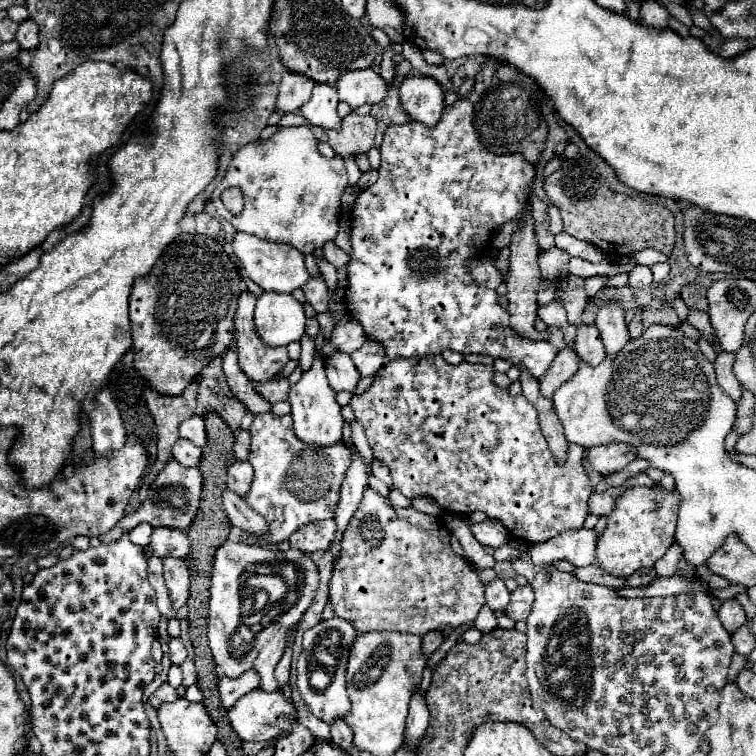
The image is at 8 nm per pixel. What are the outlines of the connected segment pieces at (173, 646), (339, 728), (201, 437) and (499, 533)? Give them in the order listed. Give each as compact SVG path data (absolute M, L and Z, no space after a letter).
M171 639L169 641L169 661L173 665L181 665L185 661L185 657L187 657L187 649L181 643L181 639Z
M335 719L331 725L331 741L337 743L343 751L351 751L351 739L353 739L353 731L349 731L347 723L343 719Z
M199 415L185 419L179 425L179 435L189 439L191 443L195 443L197 447L203 447L205 445L205 423L203 423L203 419Z
M485 519L483 523L475 523L471 525L471 531L475 535L475 539L485 545L485 547L501 547L505 543L509 543L511 535L509 535L509 529L507 527L501 527L499 521L493 521L493 519Z

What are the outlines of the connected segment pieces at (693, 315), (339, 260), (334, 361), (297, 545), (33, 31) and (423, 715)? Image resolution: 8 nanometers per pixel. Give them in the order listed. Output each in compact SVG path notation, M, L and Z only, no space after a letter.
M689 309L687 321L689 321L693 327L697 327L697 329L705 335L707 341L713 341L713 339L715 339L715 331L713 331L713 327L711 327L711 323L709 323L709 315L707 315L705 311Z
M329 241L329 243L323 245L323 257L325 257L329 263L333 263L335 267L341 267L341 265L345 265L345 263L349 261L349 257L347 257L333 241Z
M335 351L333 355L325 357L323 361L323 367L325 367L325 375L329 379L329 385L335 389L335 391L355 391L357 383L359 383L359 373L351 361L351 357L343 351Z
M317 521L317 523L307 523L305 527L299 527L289 543L293 549L301 549L305 553L313 553L319 549L327 549L331 539L333 539L335 523L333 521Z
M25 19L17 29L17 41L21 49L37 47L39 45L39 27L31 19Z
M417 689L413 691L409 715L407 715L407 729L405 729L405 745L415 749L425 733L425 727L429 725L429 711L425 703L425 695Z

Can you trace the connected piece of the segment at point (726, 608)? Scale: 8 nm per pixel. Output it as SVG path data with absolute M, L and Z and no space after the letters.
M727 599L723 601L721 609L717 611L719 615L719 621L723 623L723 627L729 631L729 633L735 633L739 627L743 627L747 623L747 617L745 617L745 611L743 607L735 601L735 599Z

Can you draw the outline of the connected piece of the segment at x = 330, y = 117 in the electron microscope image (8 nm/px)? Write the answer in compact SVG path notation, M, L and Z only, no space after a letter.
M317 83L313 87L311 99L301 105L299 113L311 123L311 125L321 125L327 129L337 129L341 123L341 117L337 115L337 91L331 85Z

